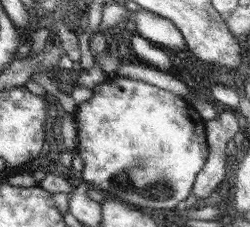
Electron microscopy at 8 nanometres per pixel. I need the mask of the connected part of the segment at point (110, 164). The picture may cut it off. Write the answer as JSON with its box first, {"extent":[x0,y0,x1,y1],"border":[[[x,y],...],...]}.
{"extent":[74,75,210,211],"border":[[[118,75],[113,77],[111,82],[105,81],[97,85],[93,97],[89,101],[78,105],[77,112],[74,114],[78,130],[77,147],[75,149],[84,162],[84,167],[81,171],[84,183],[93,184],[105,195],[121,199],[124,203],[131,203],[143,209],[149,207],[149,209],[171,209],[174,211],[174,209],[177,209],[177,205],[181,205],[181,201],[191,193],[191,189],[194,189],[193,181],[195,181],[195,177],[198,177],[197,173],[205,169],[207,155],[210,155],[209,149],[207,149],[207,141],[205,141],[206,125],[203,125],[203,119],[199,117],[196,109],[193,109],[193,105],[187,100],[181,99],[181,97],[169,93],[169,91],[165,91],[165,89],[159,89],[159,87],[149,85],[145,81],[135,81],[135,79]]]}

